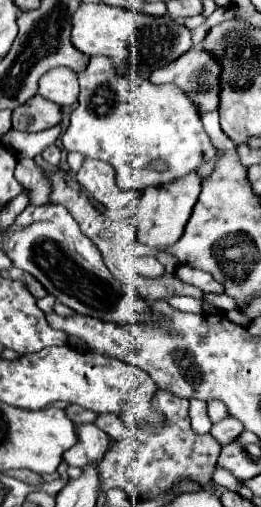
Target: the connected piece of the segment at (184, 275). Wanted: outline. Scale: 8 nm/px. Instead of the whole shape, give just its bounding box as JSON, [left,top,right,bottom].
[176,265,224,293]

